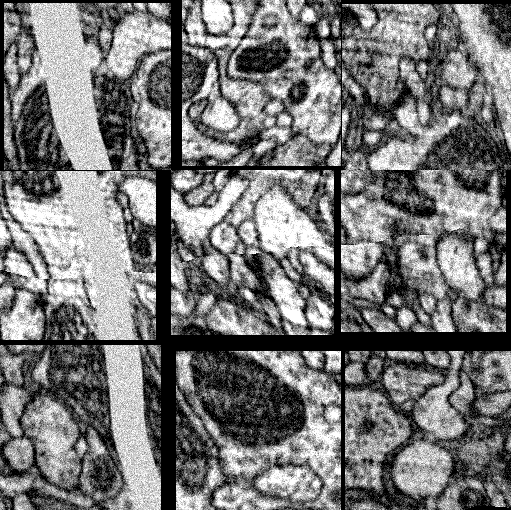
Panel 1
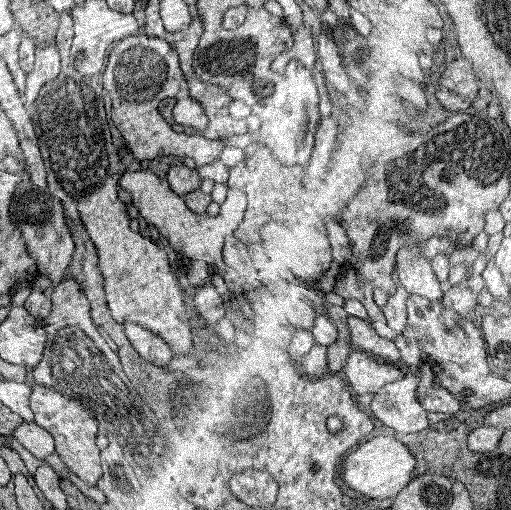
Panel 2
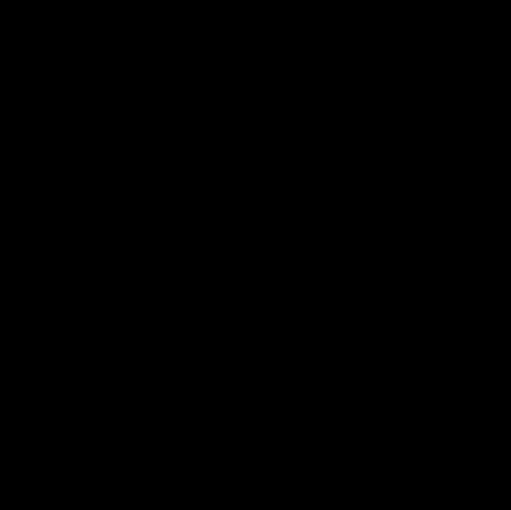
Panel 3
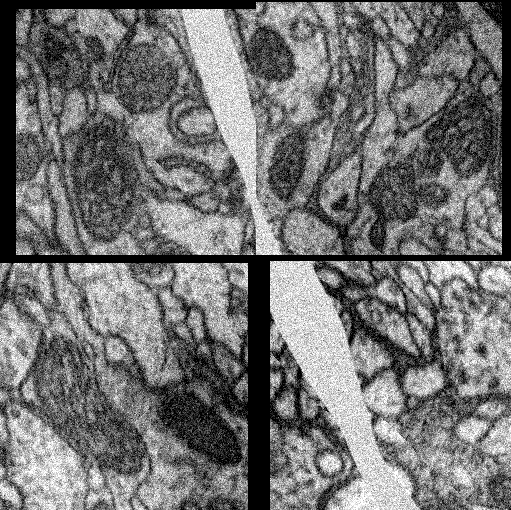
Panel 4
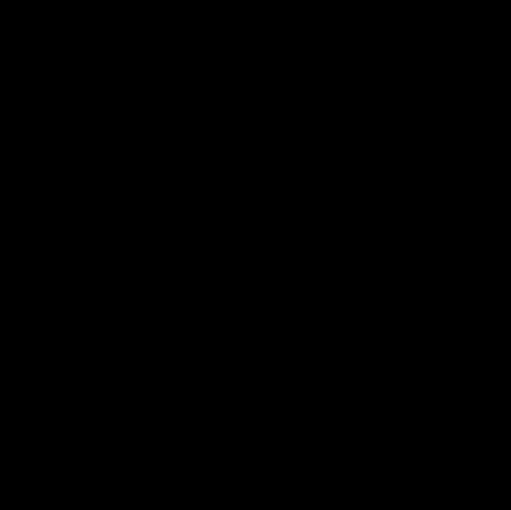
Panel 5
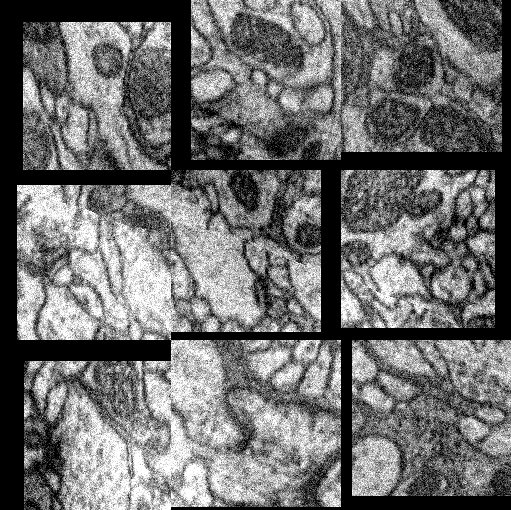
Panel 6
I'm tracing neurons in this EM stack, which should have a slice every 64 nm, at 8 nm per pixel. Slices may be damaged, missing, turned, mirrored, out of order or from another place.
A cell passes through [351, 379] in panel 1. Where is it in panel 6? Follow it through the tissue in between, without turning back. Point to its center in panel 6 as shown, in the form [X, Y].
[287, 379]

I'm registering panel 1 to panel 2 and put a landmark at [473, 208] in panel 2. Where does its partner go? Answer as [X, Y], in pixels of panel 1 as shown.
[465, 217]

